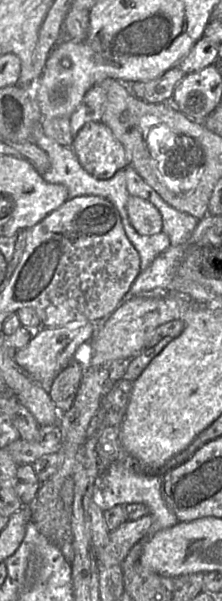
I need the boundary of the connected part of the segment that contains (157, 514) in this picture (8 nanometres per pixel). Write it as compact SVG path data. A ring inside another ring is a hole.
M112 463L104 469L99 465L99 470L94 481L93 501L100 508L100 510L106 511L117 505L141 503L147 506L149 514L153 519L149 533L129 550L127 557L122 563L122 569L123 567L128 567L139 560L145 540L154 535L156 532L173 527L179 523L176 515L167 507L162 496L161 488L163 474L146 475L137 473L134 470L144 472L143 469L140 469L139 466L136 465Z

